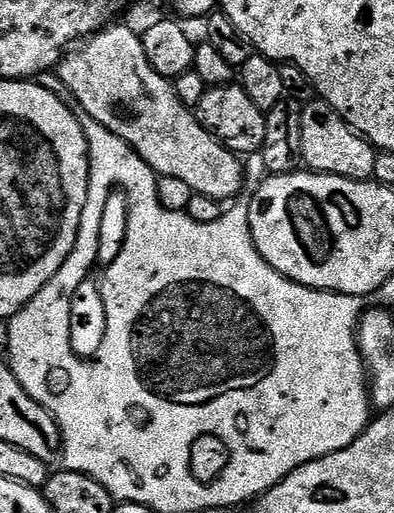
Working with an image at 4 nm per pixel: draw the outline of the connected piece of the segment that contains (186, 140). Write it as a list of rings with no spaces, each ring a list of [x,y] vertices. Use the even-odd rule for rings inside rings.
[[[112,25],[90,39],[80,42],[78,46],[63,56],[57,68],[57,76],[71,90],[70,98],[83,106],[82,114],[88,120],[105,125],[117,137],[121,137],[131,148],[149,164],[160,177],[177,177],[185,181],[193,193],[204,194],[220,201],[231,199],[243,187],[244,160],[225,144],[214,139],[203,128],[203,124],[193,114],[192,108],[179,100],[174,86],[145,57],[145,49],[140,32],[130,31],[127,27]]]

